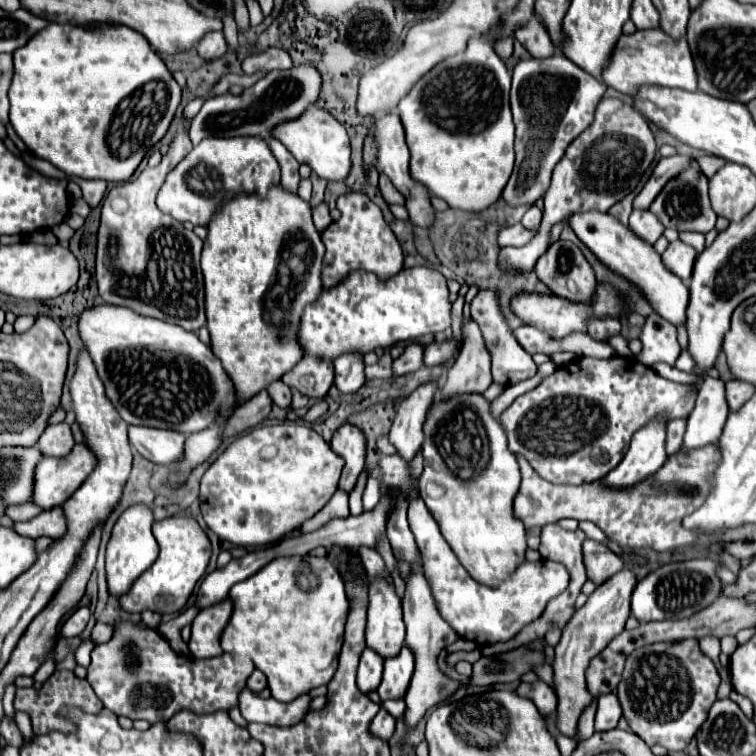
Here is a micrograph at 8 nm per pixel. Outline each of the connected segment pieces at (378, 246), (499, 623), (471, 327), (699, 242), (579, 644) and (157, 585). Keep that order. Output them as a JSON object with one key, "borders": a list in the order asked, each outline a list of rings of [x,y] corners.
{"borders":[[[[342,194],[338,198],[338,210],[342,212],[342,218],[338,222],[332,222],[322,232],[322,242],[326,246],[326,254],[322,260],[324,288],[340,282],[352,268],[376,272],[380,278],[388,278],[404,268],[404,254],[400,242],[386,224],[382,210],[366,194]]],[[[422,498],[412,500],[408,508],[408,522],[410,530],[416,538],[416,544],[424,558],[426,578],[430,582],[432,594],[440,608],[442,618],[452,626],[452,630],[466,640],[482,640],[480,634],[484,630],[484,646],[508,642],[512,640],[526,624],[540,618],[548,602],[560,596],[568,588],[568,570],[560,562],[552,560],[538,560],[538,562],[522,562],[512,574],[506,576],[504,584],[512,584],[512,590],[504,588],[488,588],[478,584],[456,560],[454,552],[450,550],[448,542],[442,538],[436,520],[426,510]]],[[[466,318],[462,322],[464,344],[460,356],[446,372],[446,382],[442,384],[440,398],[456,392],[484,392],[492,384],[490,376],[490,354],[482,338],[480,326]]],[[[680,232],[680,240],[686,242],[688,246],[692,246],[696,252],[704,250],[704,234],[700,234],[700,232]]],[[[620,570],[588,596],[588,602],[580,610],[576,610],[576,614],[572,616],[572,620],[562,632],[562,638],[556,646],[556,660],[552,668],[554,668],[556,696],[558,696],[558,728],[562,734],[568,734],[568,737],[573,738],[576,735],[580,714],[584,712],[584,708],[588,708],[588,702],[592,702],[592,696],[588,694],[586,680],[584,680],[588,662],[600,650],[604,650],[604,646],[616,634],[624,630],[624,624],[630,616],[630,594],[634,586],[636,586],[634,572]]],[[[172,516],[164,518],[160,522],[154,522],[152,534],[158,540],[160,554],[156,562],[134,580],[130,590],[126,594],[118,596],[120,608],[126,612],[144,612],[152,610],[162,616],[176,614],[182,610],[186,600],[190,598],[196,582],[204,576],[212,548],[206,532],[200,528],[200,524],[190,516]]]]}

